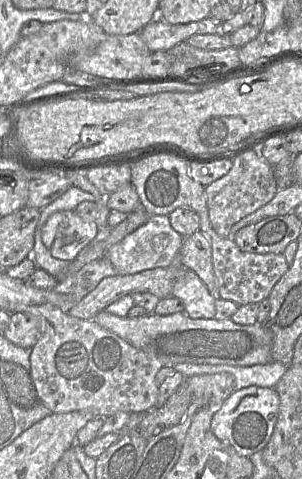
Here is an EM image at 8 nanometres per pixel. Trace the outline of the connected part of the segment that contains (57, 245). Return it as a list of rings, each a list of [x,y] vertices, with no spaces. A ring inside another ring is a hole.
[[[75,210],[59,211],[46,221],[41,230],[41,238],[54,258],[71,262],[97,233],[95,221],[83,219]]]

